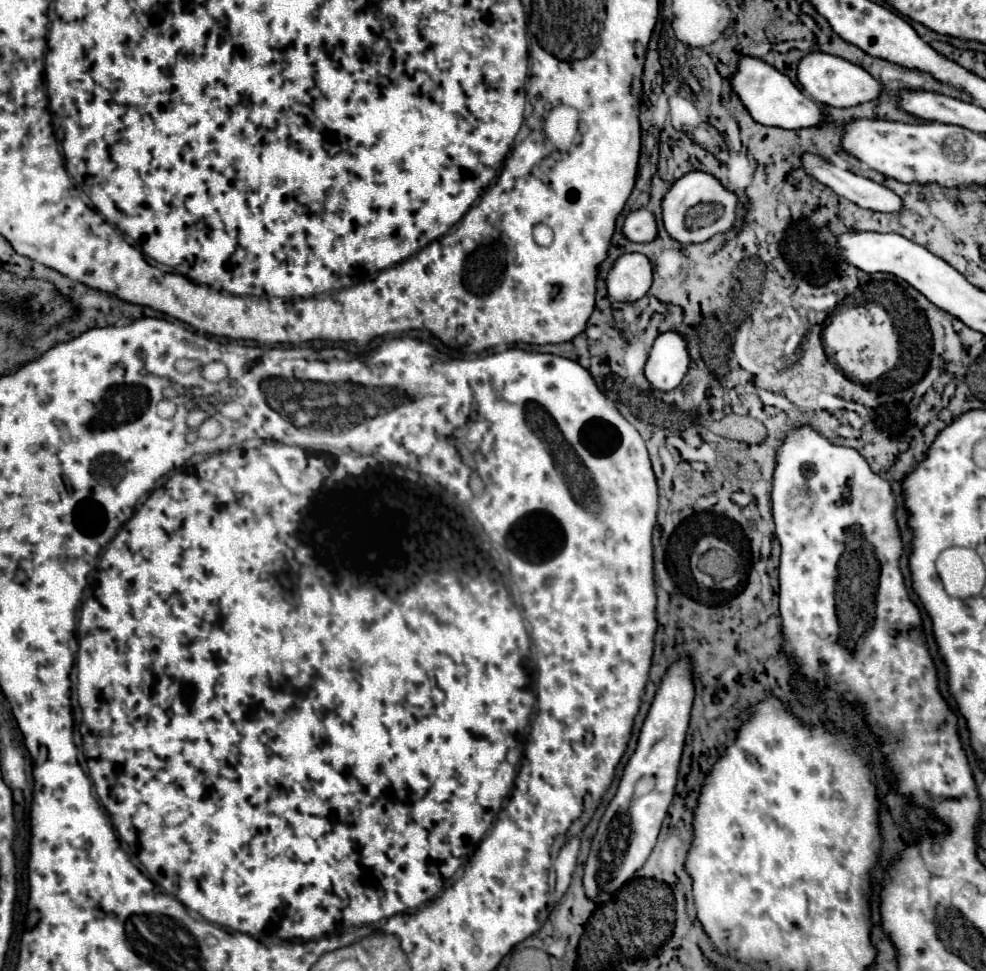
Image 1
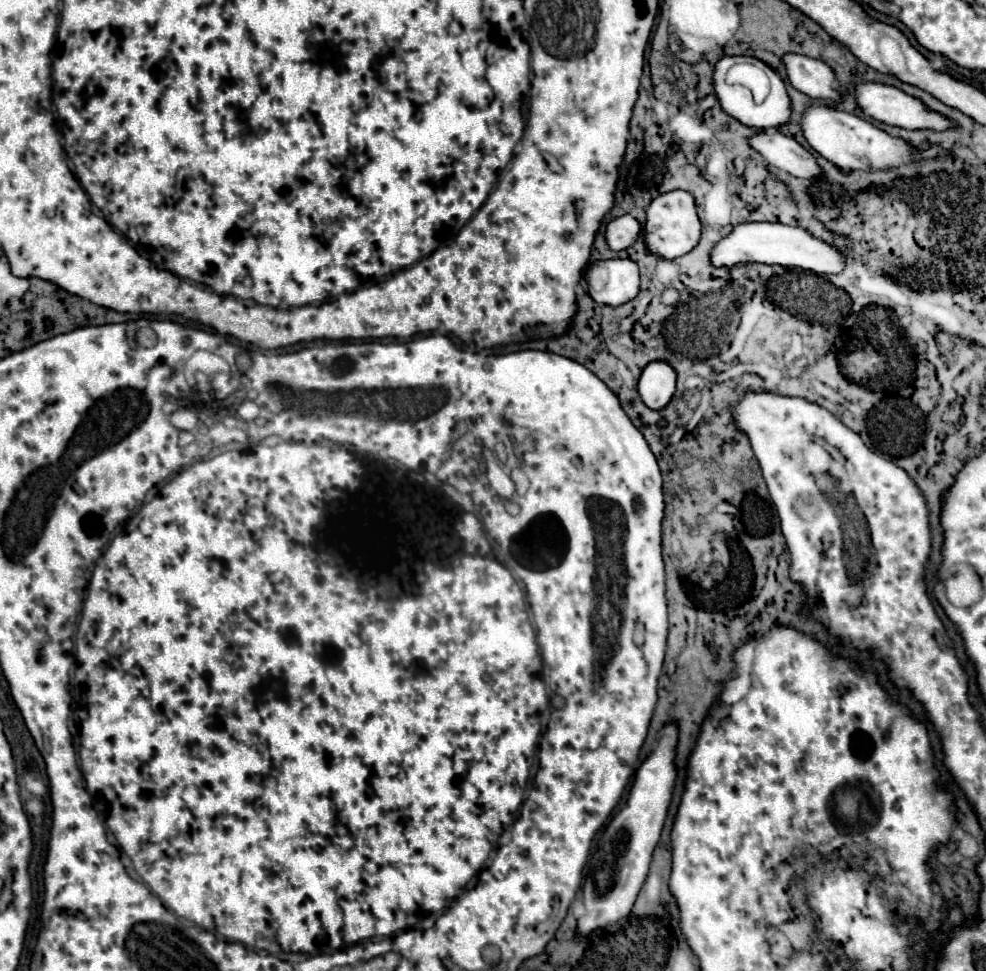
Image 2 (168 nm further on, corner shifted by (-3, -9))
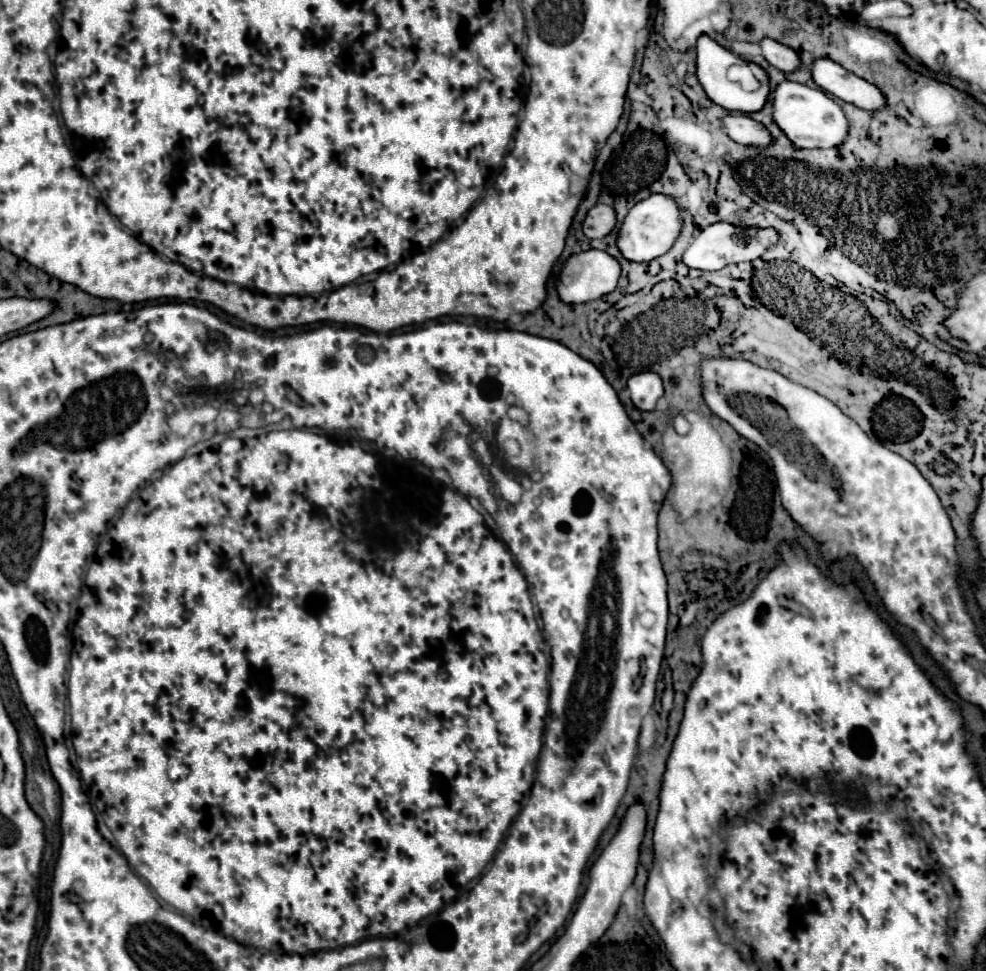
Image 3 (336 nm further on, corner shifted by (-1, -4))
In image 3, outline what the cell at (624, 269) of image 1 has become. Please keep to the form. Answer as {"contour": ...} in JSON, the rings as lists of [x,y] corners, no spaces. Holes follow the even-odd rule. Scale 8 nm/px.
{"contour":[[[589,249],[583,253],[571,255],[565,261],[565,265],[559,273],[559,279],[555,281],[555,287],[557,287],[559,299],[563,303],[587,303],[587,301],[595,301],[595,299],[611,293],[617,287],[619,275],[621,275],[621,265],[609,253]]]}

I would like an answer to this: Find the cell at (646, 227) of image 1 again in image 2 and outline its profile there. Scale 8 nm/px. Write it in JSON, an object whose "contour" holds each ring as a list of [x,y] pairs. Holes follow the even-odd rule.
{"contour":[[[631,214],[615,218],[607,224],[607,244],[611,250],[621,252],[631,248],[641,234],[641,224]]]}

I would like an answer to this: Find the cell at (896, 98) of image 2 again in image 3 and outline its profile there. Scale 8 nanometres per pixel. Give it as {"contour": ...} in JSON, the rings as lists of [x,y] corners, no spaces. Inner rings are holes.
{"contour":[[[815,59],[811,65],[811,79],[827,93],[853,103],[861,109],[881,109],[885,105],[885,97],[883,93],[867,83],[865,79],[849,73],[847,69],[843,69],[839,63],[831,61],[831,59]]]}

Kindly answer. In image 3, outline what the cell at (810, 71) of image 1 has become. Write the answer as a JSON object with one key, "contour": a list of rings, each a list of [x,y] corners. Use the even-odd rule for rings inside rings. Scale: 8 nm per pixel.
{"contour":[[[767,37],[759,41],[759,47],[761,47],[761,55],[773,67],[777,67],[781,71],[795,71],[797,69],[799,57],[797,57],[797,53],[791,47],[783,45],[783,43],[777,43],[773,39],[767,39]]]}

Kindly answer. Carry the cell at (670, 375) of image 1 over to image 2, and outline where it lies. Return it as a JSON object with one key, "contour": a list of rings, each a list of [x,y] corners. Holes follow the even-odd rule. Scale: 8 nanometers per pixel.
{"contour":[[[663,360],[649,362],[639,378],[639,394],[643,402],[653,408],[661,410],[669,404],[669,400],[675,394],[675,384],[677,384],[677,372],[673,366],[669,366]]]}

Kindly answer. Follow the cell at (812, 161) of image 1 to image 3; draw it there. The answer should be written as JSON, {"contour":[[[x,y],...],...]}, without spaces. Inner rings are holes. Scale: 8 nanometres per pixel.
{"contour":[[[729,113],[729,115],[725,115],[723,119],[721,119],[721,123],[723,123],[723,129],[725,129],[725,133],[733,139],[733,141],[737,141],[737,143],[741,143],[741,145],[755,145],[755,147],[765,147],[765,145],[769,145],[773,139],[771,139],[771,135],[769,135],[769,131],[761,125],[761,123],[757,123],[757,121],[753,121],[749,115],[745,115],[745,113]]]}

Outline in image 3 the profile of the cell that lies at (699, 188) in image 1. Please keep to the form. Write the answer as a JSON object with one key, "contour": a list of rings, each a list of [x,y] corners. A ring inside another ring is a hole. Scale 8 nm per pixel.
{"contour":[[[651,195],[639,201],[625,217],[619,233],[617,233],[617,249],[627,261],[643,263],[651,261],[669,251],[681,231],[681,217],[675,201],[667,195]]]}

